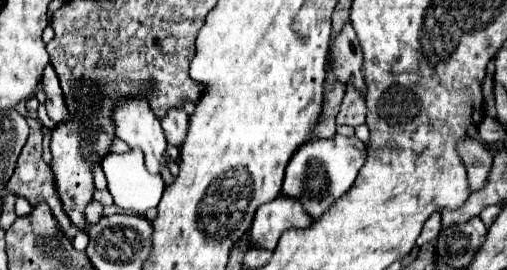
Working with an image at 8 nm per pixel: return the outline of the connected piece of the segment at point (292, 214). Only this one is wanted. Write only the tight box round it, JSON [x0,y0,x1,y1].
[251,195,313,251]

